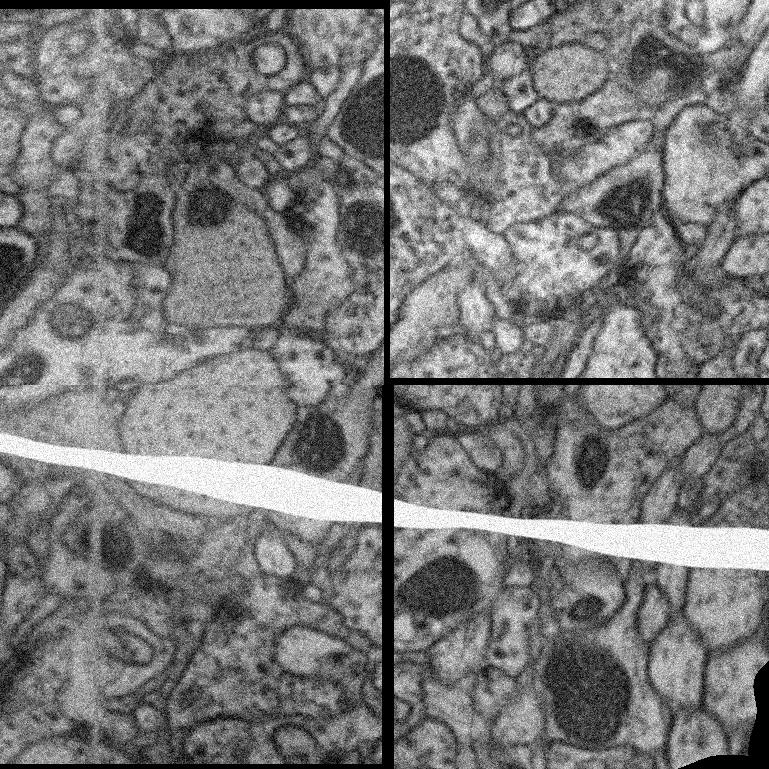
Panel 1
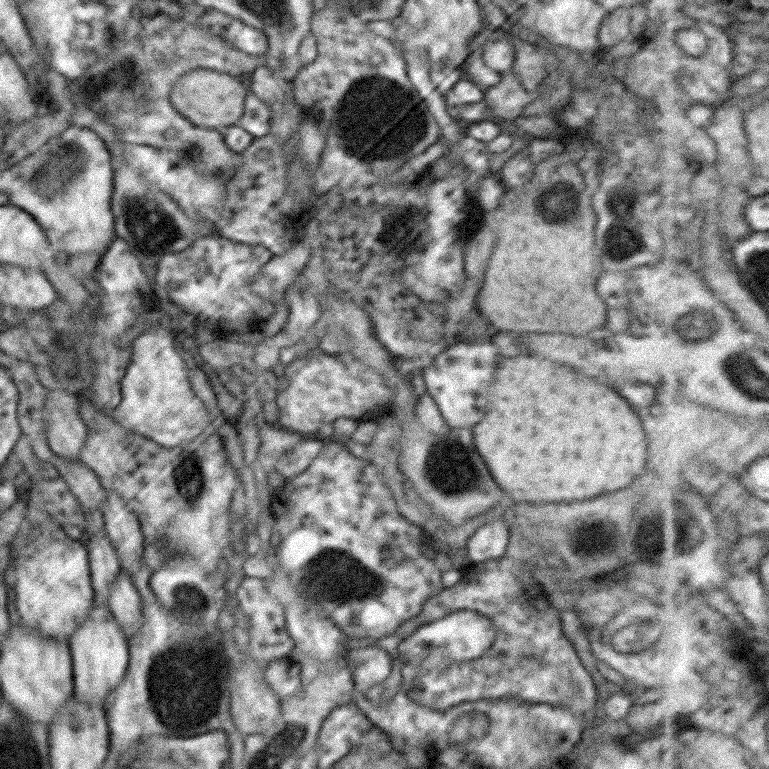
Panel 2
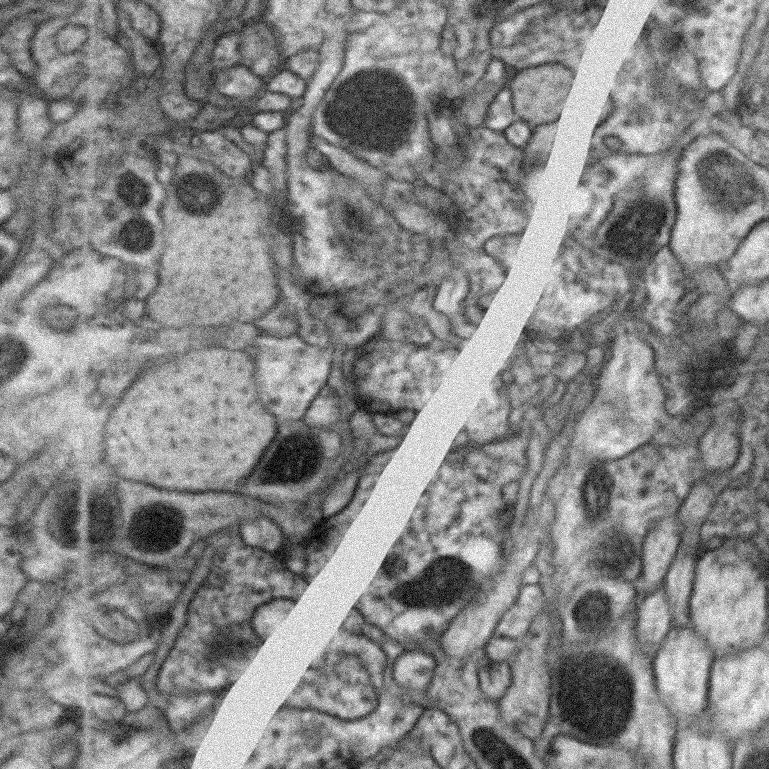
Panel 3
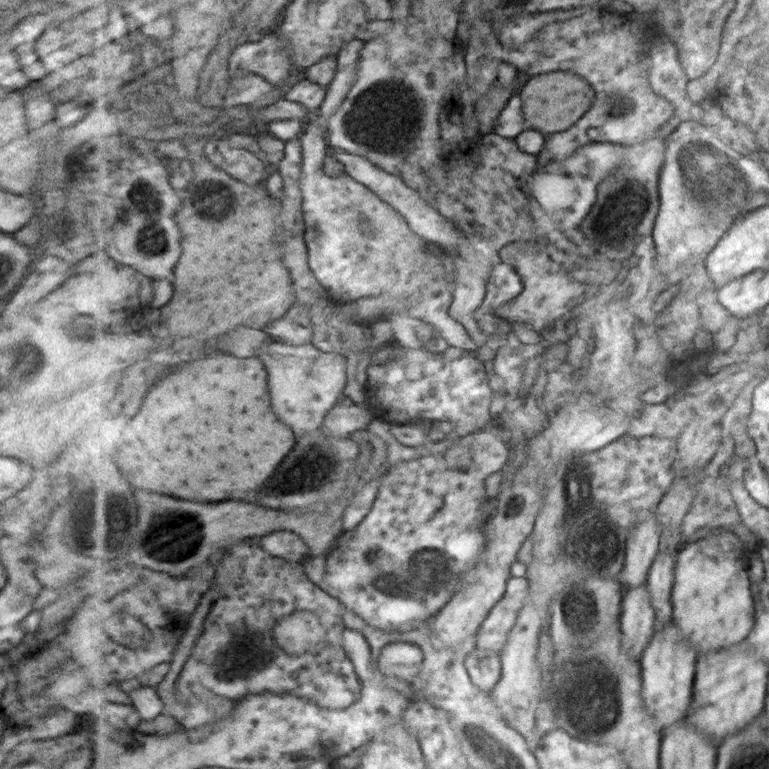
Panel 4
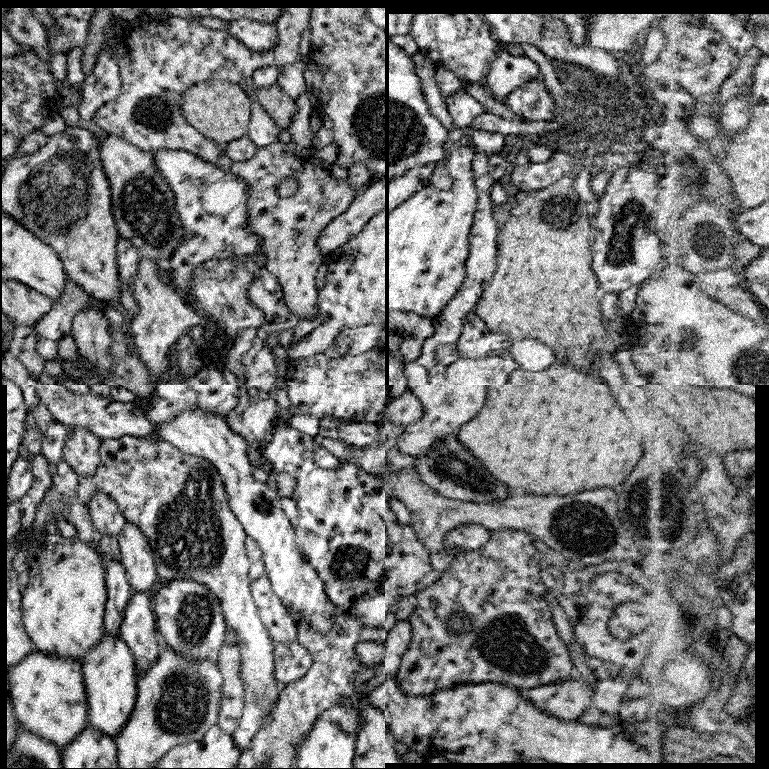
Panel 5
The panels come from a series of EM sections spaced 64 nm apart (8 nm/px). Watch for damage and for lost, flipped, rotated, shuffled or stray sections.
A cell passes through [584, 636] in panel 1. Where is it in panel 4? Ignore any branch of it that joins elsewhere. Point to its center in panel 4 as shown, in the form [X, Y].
[596, 691]

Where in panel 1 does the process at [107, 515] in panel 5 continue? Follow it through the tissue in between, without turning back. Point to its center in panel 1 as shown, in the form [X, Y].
[699, 460]

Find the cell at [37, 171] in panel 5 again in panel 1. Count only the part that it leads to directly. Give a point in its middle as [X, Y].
[704, 171]

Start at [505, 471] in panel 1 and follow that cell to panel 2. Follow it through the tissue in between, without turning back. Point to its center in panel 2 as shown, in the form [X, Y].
[273, 442]

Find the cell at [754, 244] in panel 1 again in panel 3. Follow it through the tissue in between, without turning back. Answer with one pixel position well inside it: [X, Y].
[759, 304]

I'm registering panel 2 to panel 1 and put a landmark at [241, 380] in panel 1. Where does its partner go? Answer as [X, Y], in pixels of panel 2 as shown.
[528, 388]

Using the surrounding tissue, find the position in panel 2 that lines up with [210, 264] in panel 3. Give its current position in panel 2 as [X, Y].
[544, 271]

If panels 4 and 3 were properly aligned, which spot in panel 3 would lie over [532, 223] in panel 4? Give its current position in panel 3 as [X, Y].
[518, 215]

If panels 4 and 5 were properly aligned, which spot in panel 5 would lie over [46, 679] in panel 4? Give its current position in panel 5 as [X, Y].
[708, 672]

